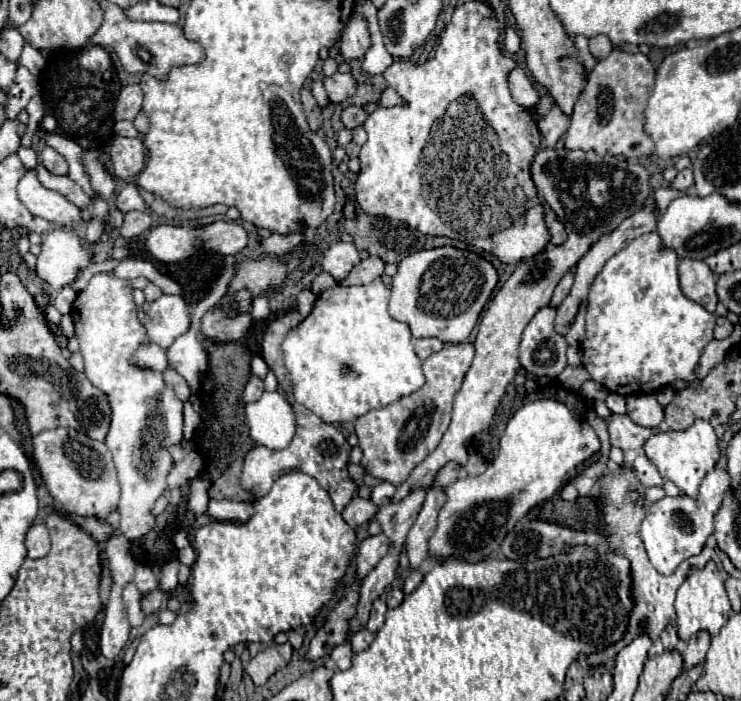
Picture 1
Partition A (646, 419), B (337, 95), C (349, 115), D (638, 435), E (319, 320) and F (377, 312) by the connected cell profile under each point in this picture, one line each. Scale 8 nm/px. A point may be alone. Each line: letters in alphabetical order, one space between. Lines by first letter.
A
B
C
D
E F

